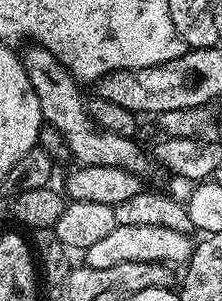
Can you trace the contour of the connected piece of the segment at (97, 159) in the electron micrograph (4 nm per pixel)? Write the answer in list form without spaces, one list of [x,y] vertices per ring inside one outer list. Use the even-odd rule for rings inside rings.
[[[27,46],[21,52],[21,67],[29,74],[29,82],[37,94],[37,102],[41,102],[41,114],[44,121],[58,132],[62,143],[76,156],[80,165],[117,166],[136,174],[143,174],[149,163],[148,153],[142,152],[134,143],[134,139],[117,134],[113,130],[105,130],[96,124],[95,117],[89,111],[88,101],[83,101],[79,93],[80,81],[72,76],[70,70],[61,64],[57,57],[48,50],[38,46]]]

